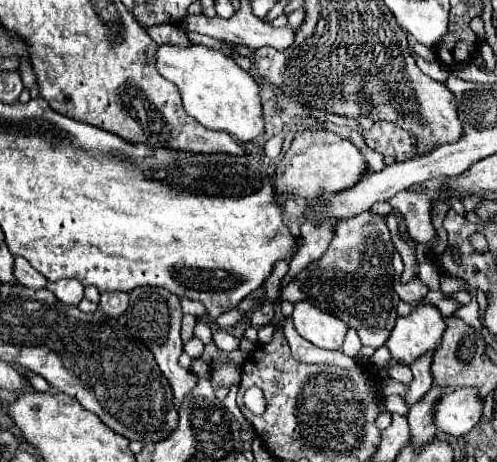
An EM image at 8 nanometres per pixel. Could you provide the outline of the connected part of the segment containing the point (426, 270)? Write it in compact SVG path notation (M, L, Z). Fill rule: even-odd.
M421 263L419 265L419 279L429 285L433 291L439 291L439 269L433 263Z

